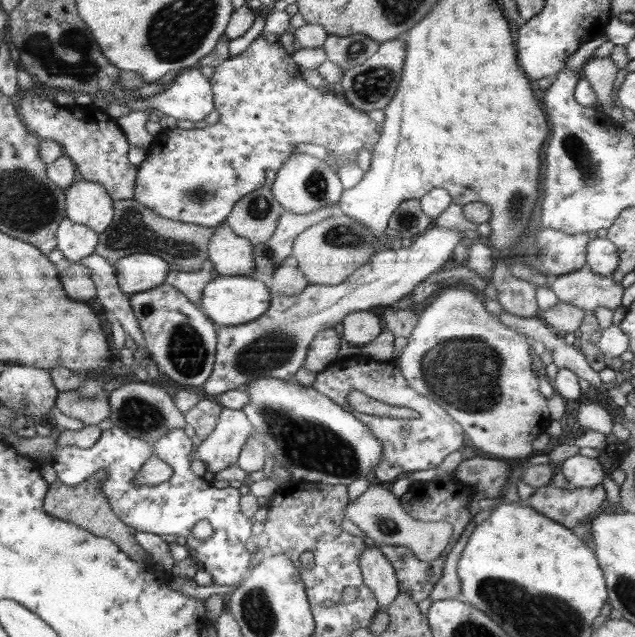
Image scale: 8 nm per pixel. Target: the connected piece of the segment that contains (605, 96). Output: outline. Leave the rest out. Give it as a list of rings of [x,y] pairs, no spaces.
[[[592,56],[582,66],[581,74],[589,82],[601,106],[608,106],[610,108],[616,106],[611,95],[613,83],[618,72],[617,66],[609,57],[597,58]]]

